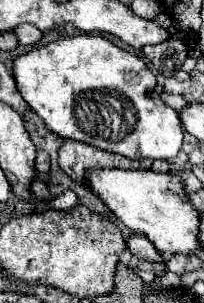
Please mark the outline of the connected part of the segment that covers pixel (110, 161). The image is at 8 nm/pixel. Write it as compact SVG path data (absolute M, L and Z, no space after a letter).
M64 140L58 152L60 168L78 184L84 184L86 174L90 168L122 168L122 170L148 170L152 162L148 160L128 160L120 158L118 154L108 154L104 150L96 150L94 146L84 146L84 142Z

